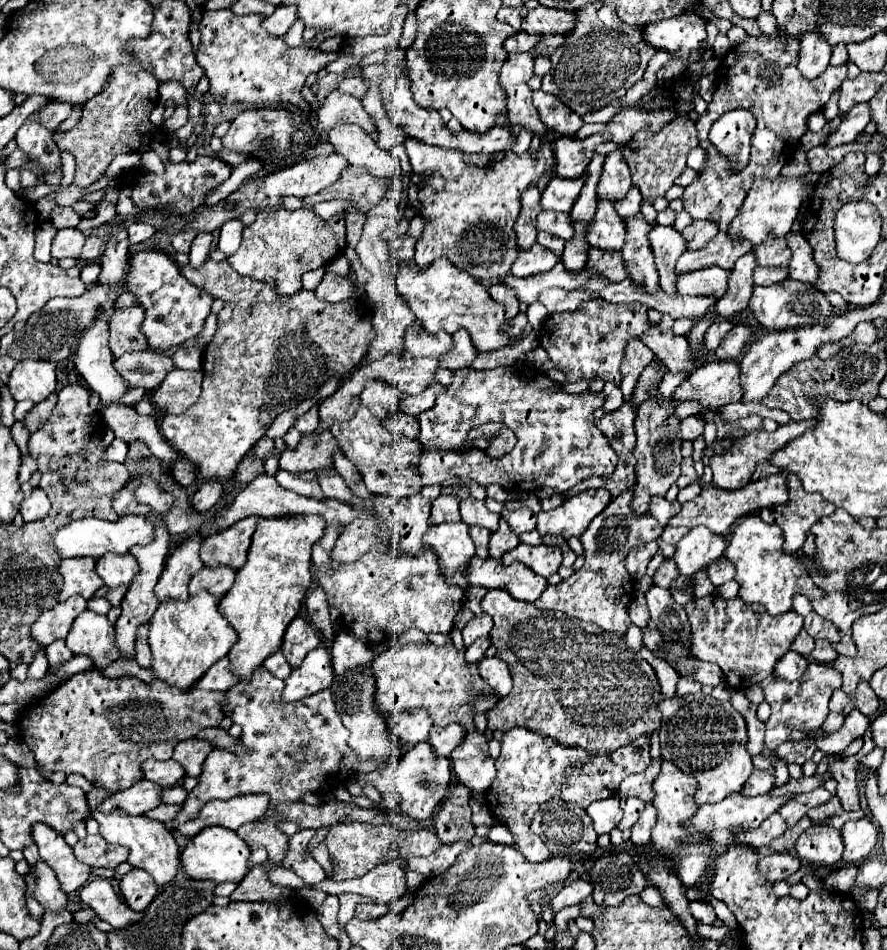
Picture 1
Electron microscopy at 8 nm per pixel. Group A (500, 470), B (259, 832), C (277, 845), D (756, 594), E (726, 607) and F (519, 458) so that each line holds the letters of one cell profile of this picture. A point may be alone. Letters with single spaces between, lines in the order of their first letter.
A F
B C
D
E

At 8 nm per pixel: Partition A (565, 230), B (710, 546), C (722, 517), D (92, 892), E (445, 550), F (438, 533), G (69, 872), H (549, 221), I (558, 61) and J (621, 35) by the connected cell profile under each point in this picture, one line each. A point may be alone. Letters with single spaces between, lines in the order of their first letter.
A H
B
C
D
E F
G
I J

